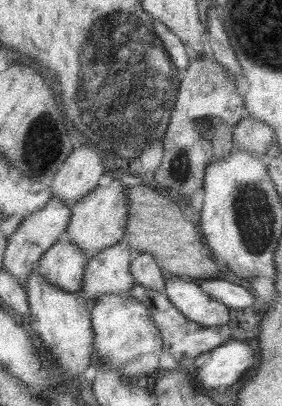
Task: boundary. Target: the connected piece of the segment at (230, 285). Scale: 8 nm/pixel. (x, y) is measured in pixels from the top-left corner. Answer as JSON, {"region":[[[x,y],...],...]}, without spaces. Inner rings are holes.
{"region":[[[223,278],[209,279],[209,282],[199,282],[201,290],[217,302],[225,305],[227,308],[243,310],[253,304],[253,293],[247,291],[233,279],[223,280]]]}

